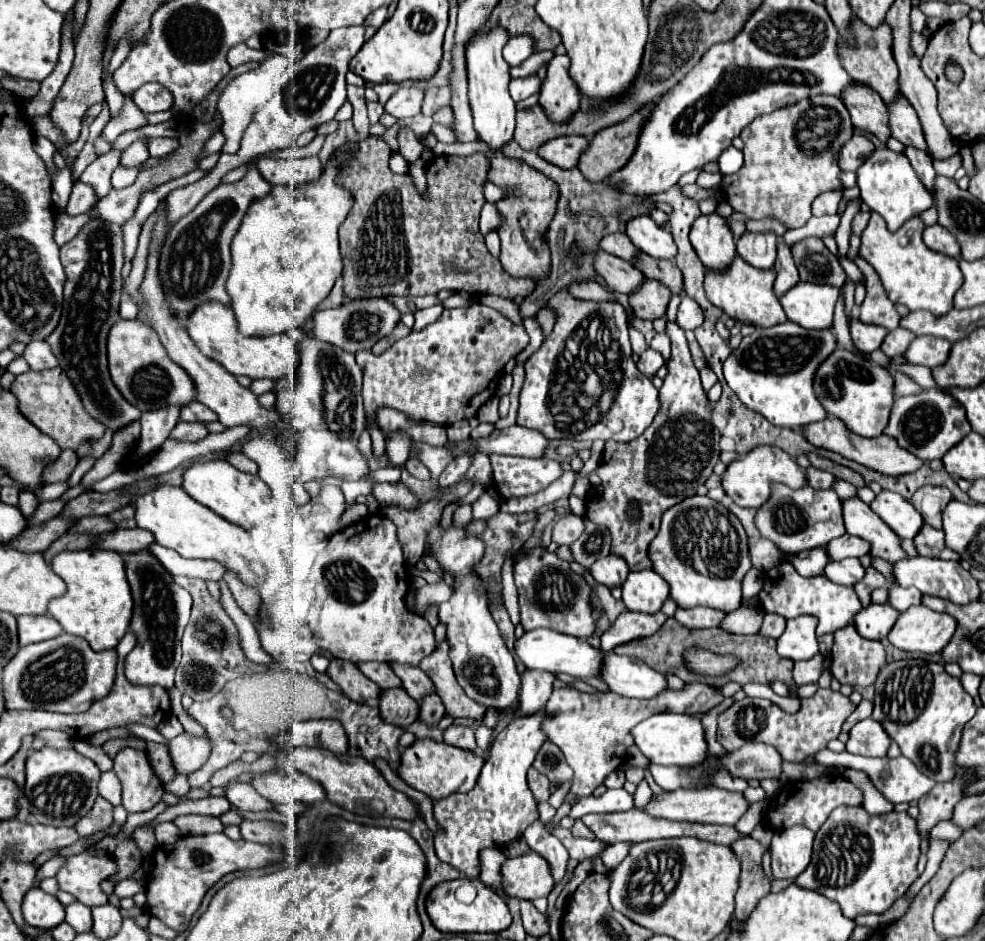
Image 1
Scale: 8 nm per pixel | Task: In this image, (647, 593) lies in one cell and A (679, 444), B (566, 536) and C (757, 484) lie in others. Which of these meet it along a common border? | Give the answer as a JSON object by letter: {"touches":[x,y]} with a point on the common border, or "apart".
{"A":{"touches":[640,570]},"B":"apart","C":"apart"}

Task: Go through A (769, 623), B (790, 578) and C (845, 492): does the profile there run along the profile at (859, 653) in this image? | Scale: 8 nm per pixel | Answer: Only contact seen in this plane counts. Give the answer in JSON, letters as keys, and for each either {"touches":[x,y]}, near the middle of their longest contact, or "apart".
{"A":"apart","B":{"touches":[843,627]},"C":"apart"}

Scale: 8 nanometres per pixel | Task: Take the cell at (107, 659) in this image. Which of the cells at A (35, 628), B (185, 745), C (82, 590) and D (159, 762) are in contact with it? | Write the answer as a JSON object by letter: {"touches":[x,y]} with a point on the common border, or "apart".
{"A":{"touches":[41,641]},"B":"apart","C":{"touches":[88,642]},"D":"apart"}

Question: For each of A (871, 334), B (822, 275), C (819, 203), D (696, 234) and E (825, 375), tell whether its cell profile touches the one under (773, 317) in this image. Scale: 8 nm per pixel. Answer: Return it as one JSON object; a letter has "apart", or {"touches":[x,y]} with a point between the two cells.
{"A":"apart","B":"apart","C":"apart","D":{"touches":[723,267]},"E":"apart"}

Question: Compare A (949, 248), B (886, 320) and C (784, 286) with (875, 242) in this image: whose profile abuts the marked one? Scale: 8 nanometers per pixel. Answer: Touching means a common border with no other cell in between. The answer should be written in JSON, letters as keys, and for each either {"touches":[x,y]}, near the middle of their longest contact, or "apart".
{"A":{"touches":[933,249]},"B":{"touches":[877,278]},"C":"apart"}

